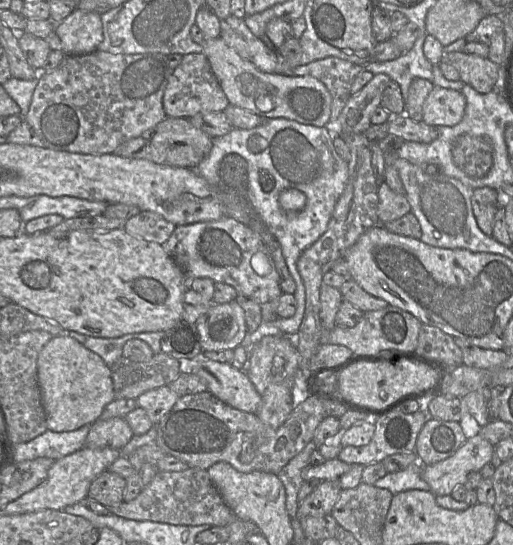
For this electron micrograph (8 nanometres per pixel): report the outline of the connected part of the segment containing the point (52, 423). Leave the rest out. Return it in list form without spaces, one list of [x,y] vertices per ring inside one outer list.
[[[52,336],[44,345],[37,358],[37,379],[47,429],[54,432],[74,431],[91,425],[99,419],[105,406],[115,399],[109,367],[99,355],[70,336]]]

